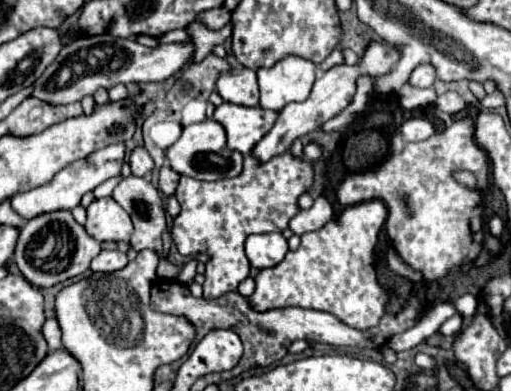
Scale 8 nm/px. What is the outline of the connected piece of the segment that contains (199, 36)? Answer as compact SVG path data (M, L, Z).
M192 23L188 27L188 31L190 31L190 35L192 35L194 43L196 43L196 53L194 53L192 61L202 61L206 55L212 53L212 49L216 45L222 45L224 39L232 35L232 23L228 23L222 31L210 31L200 23Z

